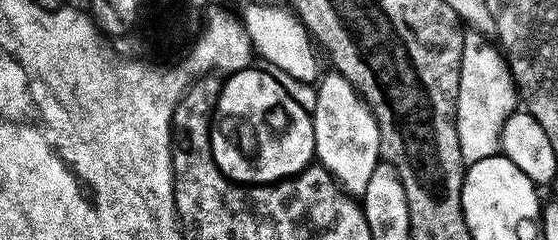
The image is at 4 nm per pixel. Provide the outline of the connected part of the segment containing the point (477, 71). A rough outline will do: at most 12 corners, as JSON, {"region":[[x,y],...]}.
{"region":[[466,30],[457,94],[466,164],[498,154],[518,110],[500,50]]}

